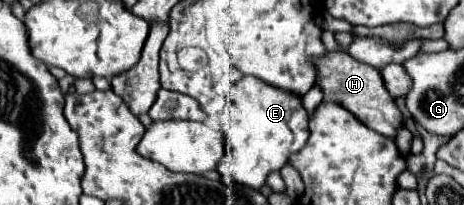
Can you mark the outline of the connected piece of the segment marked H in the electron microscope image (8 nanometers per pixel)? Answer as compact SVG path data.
M344 50L326 52L324 58L316 60L316 66L318 66L318 84L324 90L324 100L340 102L368 128L372 128L388 138L396 138L398 130L404 126L404 116L398 110L398 106L394 104L392 96L388 96L384 80L380 78L380 70L354 60Z

